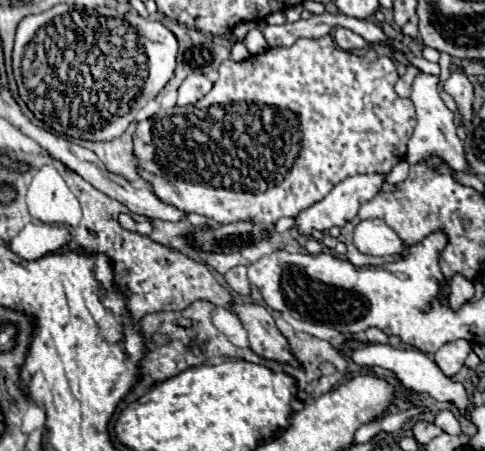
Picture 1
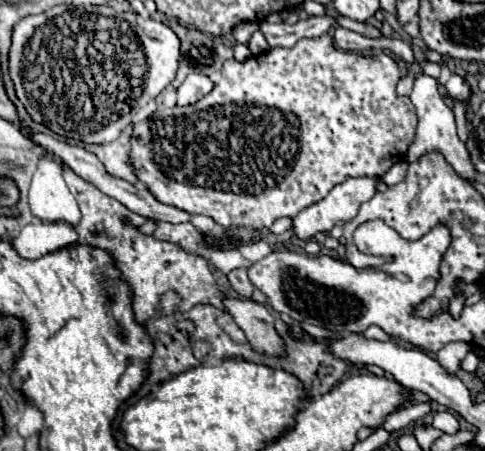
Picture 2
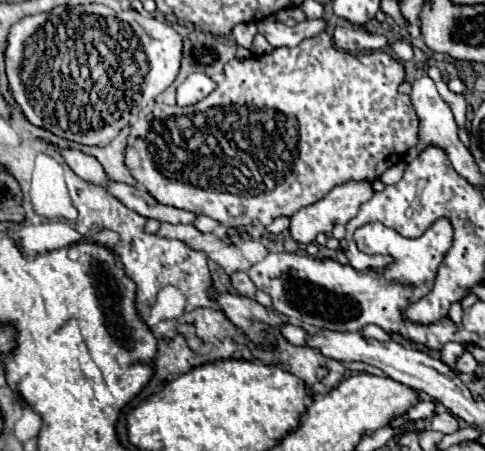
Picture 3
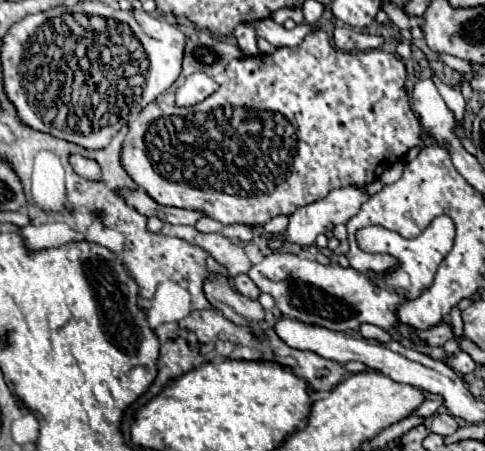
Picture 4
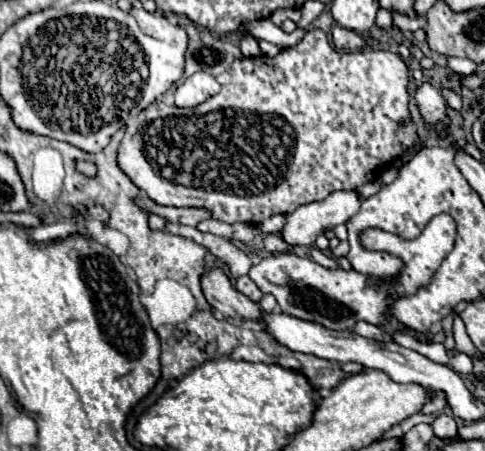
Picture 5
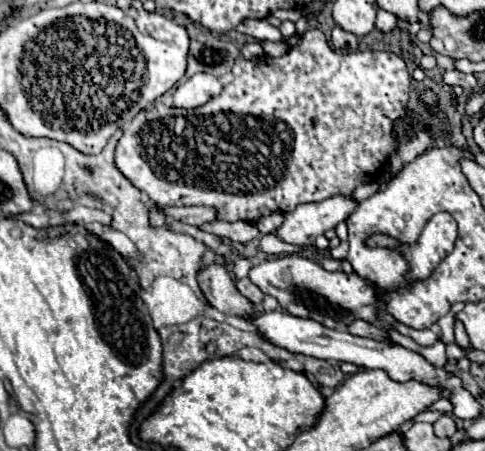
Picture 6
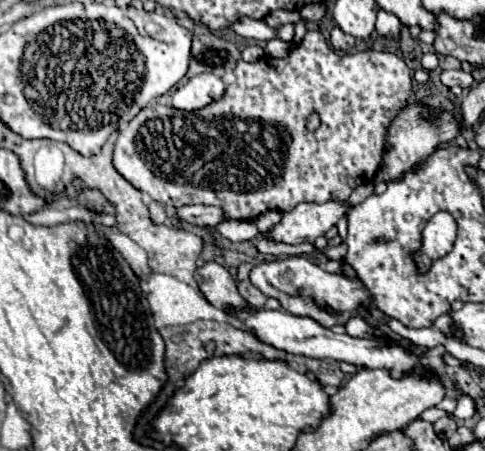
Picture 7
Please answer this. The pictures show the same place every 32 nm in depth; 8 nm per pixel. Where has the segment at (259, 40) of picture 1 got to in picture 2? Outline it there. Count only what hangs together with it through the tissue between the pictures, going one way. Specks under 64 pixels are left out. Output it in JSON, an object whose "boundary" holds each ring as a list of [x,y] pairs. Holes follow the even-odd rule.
{"boundary":[[[258,30],[250,36],[250,40],[248,40],[248,48],[250,48],[250,52],[252,52],[254,56],[258,56],[260,52],[268,52],[268,50],[270,50],[270,46],[268,46],[264,34],[258,32]]]}

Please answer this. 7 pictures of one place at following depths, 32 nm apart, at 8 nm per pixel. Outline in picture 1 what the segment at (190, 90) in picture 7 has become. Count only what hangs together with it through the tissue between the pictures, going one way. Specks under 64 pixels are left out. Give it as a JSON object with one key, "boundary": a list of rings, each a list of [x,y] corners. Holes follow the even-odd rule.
{"boundary":[[[192,74],[188,76],[182,86],[178,88],[178,106],[188,106],[196,104],[202,96],[206,96],[212,88],[212,82],[206,80],[202,74]]]}

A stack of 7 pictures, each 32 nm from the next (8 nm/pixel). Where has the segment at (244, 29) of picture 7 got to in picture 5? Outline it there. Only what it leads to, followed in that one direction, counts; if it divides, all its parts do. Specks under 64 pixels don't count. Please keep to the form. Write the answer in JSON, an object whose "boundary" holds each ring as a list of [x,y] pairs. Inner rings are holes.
{"boundary":[[[254,20],[254,22],[248,22],[246,24],[246,30],[250,30],[256,38],[264,38],[264,40],[268,40],[268,42],[272,42],[272,44],[276,44],[276,46],[280,46],[280,48],[288,48],[288,46],[296,46],[302,38],[304,38],[304,34],[306,34],[306,30],[304,28],[296,28],[294,32],[284,32],[280,26],[276,26],[272,20]]]}

